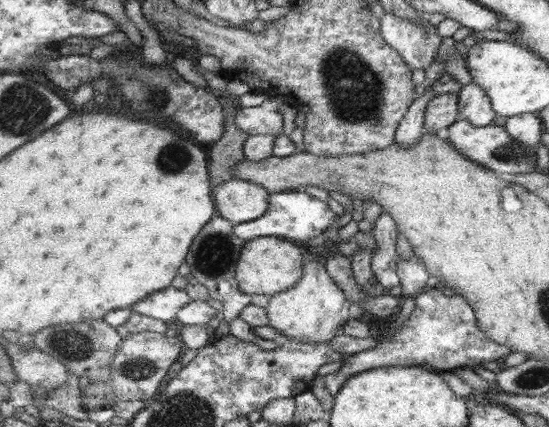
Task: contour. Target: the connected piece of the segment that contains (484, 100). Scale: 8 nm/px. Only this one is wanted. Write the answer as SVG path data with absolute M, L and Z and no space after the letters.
M476 83L463 86L459 91L458 98L460 101L459 121L470 120L477 127L484 127L494 123L497 113L493 110L491 98Z

